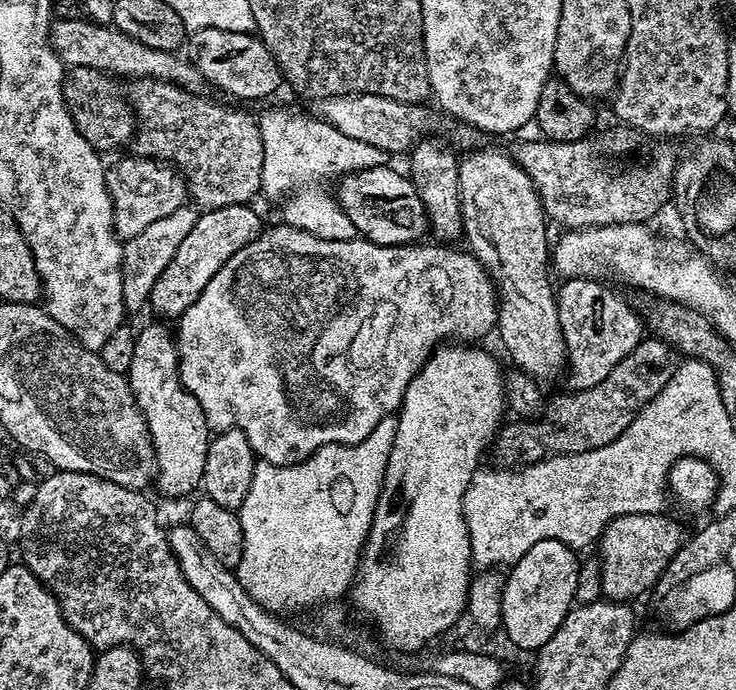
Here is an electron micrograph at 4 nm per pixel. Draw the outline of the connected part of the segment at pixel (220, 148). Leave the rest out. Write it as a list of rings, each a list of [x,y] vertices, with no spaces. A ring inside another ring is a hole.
[[[166,80],[131,81],[132,89],[127,89],[126,99],[136,113],[136,135],[130,141],[135,155],[167,162],[179,170],[187,185],[191,203],[200,210],[225,208],[235,204],[248,204],[262,188],[262,134],[257,117],[243,112],[240,108],[223,108],[204,96],[195,96],[195,91],[170,84]]]

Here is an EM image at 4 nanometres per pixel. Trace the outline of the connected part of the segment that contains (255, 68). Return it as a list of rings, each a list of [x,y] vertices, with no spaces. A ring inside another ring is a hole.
[[[198,28],[191,33],[190,39],[186,44],[187,51],[192,51],[192,56],[190,55],[191,63],[196,65],[197,72],[200,73],[201,77],[205,81],[209,80],[216,88],[221,88],[228,96],[237,96],[240,100],[264,100],[267,96],[272,96],[276,91],[279,90],[280,84],[282,88],[282,73],[278,62],[274,58],[274,54],[270,54],[270,50],[264,45],[263,40],[260,39],[259,35],[250,32],[231,32],[230,30],[218,30],[217,28]]]

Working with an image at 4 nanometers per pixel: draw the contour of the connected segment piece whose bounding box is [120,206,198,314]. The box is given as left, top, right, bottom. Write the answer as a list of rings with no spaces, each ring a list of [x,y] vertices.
[[[185,206],[174,210],[174,214],[166,214],[166,218],[158,218],[158,222],[146,226],[142,234],[134,234],[134,238],[123,241],[124,253],[122,254],[122,302],[125,313],[140,312],[149,307],[148,299],[154,288],[154,282],[162,278],[162,270],[170,266],[170,258],[182,246],[182,238],[194,230],[194,222],[198,215],[197,209]]]

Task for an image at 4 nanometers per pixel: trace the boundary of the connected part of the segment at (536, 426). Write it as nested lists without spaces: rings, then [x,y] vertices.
[[[655,338],[641,339],[640,344],[634,346],[634,350],[630,350],[630,354],[626,354],[626,358],[622,358],[622,362],[618,362],[618,366],[614,366],[614,370],[610,370],[610,374],[602,378],[602,382],[598,382],[598,386],[568,394],[572,396],[556,396],[553,400],[549,399],[539,419],[525,419],[523,422],[514,422],[516,424],[505,423],[494,440],[496,456],[500,459],[497,461],[504,466],[523,466],[545,459],[546,454],[570,456],[573,452],[589,452],[606,446],[620,436],[622,430],[626,430],[636,413],[657,396],[662,386],[670,380],[674,368],[671,355],[673,356],[673,353],[664,341]]]

